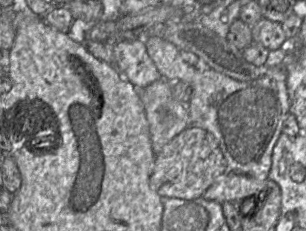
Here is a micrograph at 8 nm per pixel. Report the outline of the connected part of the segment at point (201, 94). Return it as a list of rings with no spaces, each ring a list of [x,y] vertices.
[[[156,36],[143,39],[147,53],[162,78],[168,81],[184,81],[191,86],[189,126],[210,132],[226,160],[226,169],[202,197],[222,204],[226,201],[240,201],[259,193],[269,179],[273,148],[282,133],[283,122],[290,113],[285,60],[267,68],[256,80],[237,81],[212,69],[197,70],[184,62],[180,50],[167,40]]]

